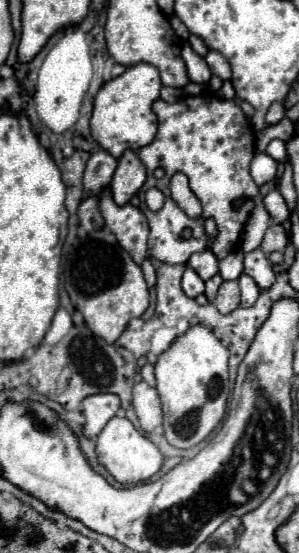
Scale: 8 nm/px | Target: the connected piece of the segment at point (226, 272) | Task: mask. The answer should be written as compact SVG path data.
M236 250L232 252L232 256L226 256L224 260L220 260L220 276L224 280L238 280L238 276L242 274L244 266L242 266L242 260L244 260L244 252L242 250Z

